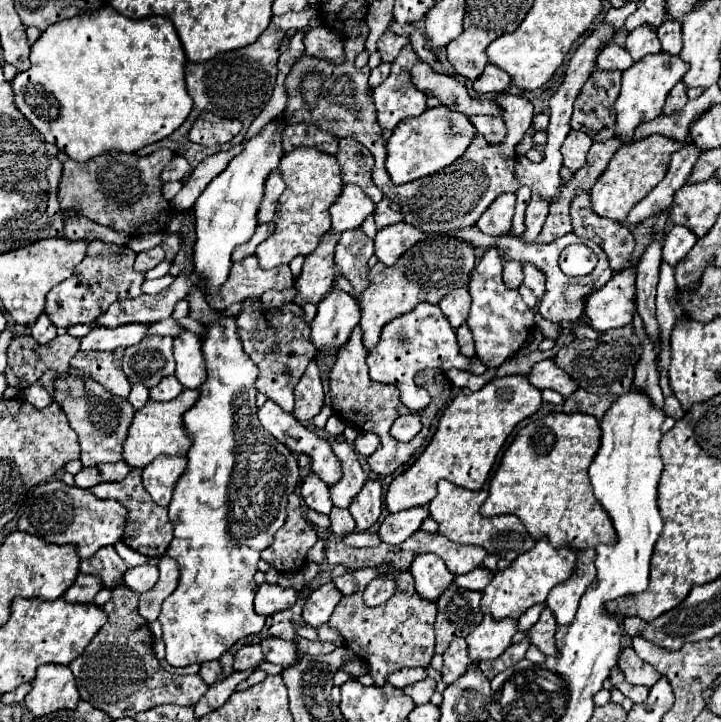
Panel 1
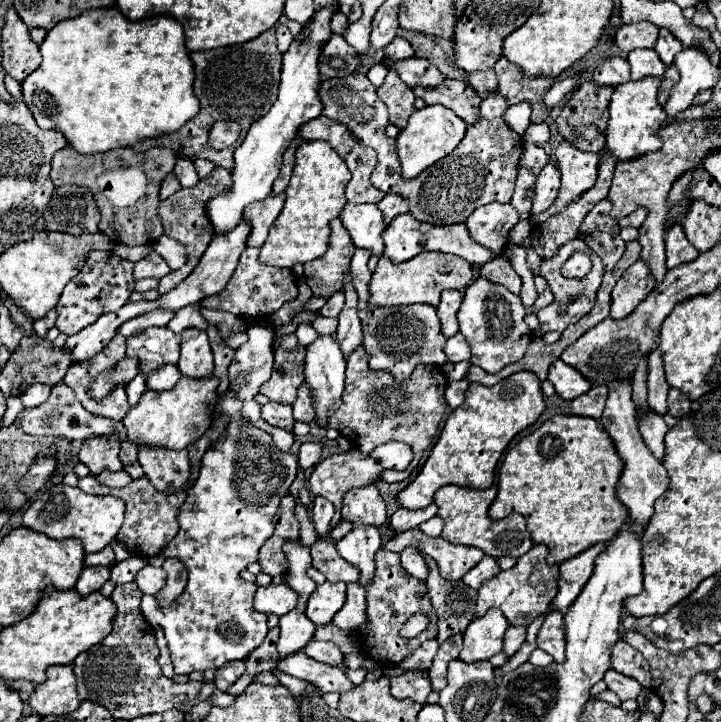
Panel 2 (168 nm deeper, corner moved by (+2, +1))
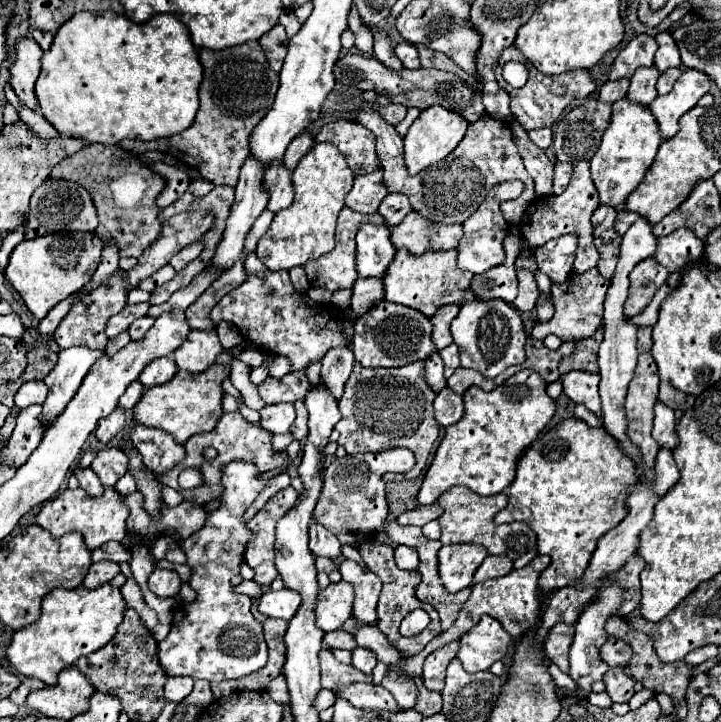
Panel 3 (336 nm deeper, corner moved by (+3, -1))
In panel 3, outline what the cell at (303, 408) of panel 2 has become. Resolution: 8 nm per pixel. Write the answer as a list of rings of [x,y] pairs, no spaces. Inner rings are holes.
[[[297,400],[295,408],[297,408],[297,418],[295,418],[293,426],[291,426],[291,434],[297,440],[303,440],[307,436],[307,408],[305,408],[303,400]]]

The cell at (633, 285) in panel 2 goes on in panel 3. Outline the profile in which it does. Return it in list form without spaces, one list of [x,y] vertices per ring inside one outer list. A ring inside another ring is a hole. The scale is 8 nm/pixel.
[[[655,258],[641,260],[633,272],[629,274],[631,286],[629,286],[629,298],[625,300],[623,314],[631,318],[633,314],[639,314],[653,298],[657,288],[667,280],[669,270],[665,270]]]

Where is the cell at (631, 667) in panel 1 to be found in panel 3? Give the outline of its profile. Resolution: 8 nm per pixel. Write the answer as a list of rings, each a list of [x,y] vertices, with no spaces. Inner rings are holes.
[[[611,636],[605,642],[605,646],[601,648],[601,658],[611,668],[615,668],[615,666],[627,666],[631,662],[631,658],[633,658],[633,650],[631,650],[631,646],[627,642],[621,642],[621,640],[617,640],[617,638]]]

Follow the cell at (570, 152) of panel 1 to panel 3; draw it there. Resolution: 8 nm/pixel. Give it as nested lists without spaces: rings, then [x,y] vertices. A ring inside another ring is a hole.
[[[575,162],[573,164],[573,176],[569,186],[565,188],[565,192],[561,192],[559,196],[549,196],[545,200],[535,198],[529,208],[525,210],[523,218],[521,218],[521,226],[519,232],[527,238],[531,248],[543,246],[549,238],[557,238],[561,234],[567,232],[577,232],[579,234],[579,244],[577,244],[577,256],[575,256],[575,264],[573,270],[575,272],[585,272],[589,268],[593,268],[597,264],[597,248],[593,246],[593,230],[589,224],[589,218],[593,214],[593,210],[599,206],[599,196],[597,196],[597,188],[593,186],[591,180],[591,172],[589,172],[589,162]]]

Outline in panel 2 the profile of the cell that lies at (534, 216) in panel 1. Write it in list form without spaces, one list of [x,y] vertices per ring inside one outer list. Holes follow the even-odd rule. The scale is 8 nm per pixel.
[[[550,160],[542,174],[538,176],[536,182],[536,196],[534,196],[534,204],[532,204],[532,214],[540,214],[544,212],[558,196],[560,190],[560,172],[558,172],[558,164],[554,160]]]

